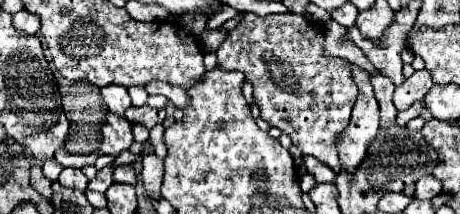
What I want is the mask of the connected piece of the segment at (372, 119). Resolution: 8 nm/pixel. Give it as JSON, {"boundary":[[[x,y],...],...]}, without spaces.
{"boundary":[[[352,66],[352,78],[358,86],[358,98],[352,110],[352,118],[348,128],[340,134],[336,140],[338,146],[338,156],[342,162],[342,174],[348,178],[354,176],[354,172],[360,168],[364,158],[368,156],[368,146],[378,134],[380,128],[380,112],[378,104],[372,92],[370,76],[358,66]]]}

